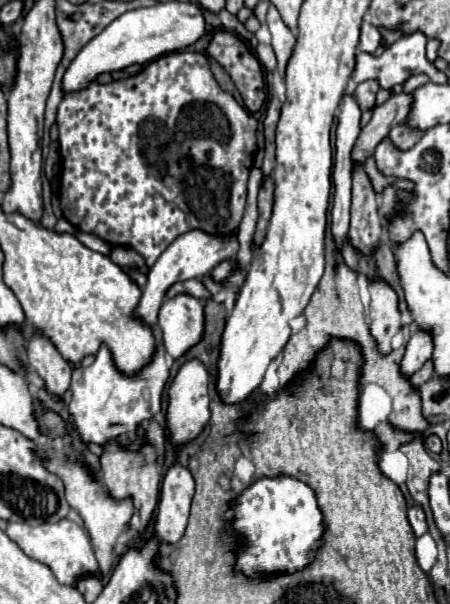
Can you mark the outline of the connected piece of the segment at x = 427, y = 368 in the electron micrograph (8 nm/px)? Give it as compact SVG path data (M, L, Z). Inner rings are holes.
M428 360L428 362L410 378L410 384L412 384L414 390L418 390L418 388L420 388L424 382L428 382L430 378L432 378L432 362Z

